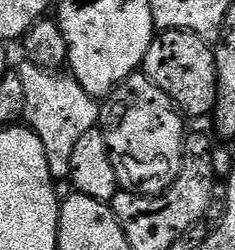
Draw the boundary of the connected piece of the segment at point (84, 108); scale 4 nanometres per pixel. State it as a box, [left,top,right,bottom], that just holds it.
[19,62,102,180]

